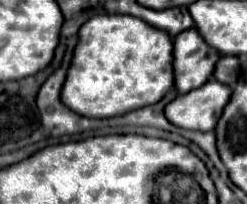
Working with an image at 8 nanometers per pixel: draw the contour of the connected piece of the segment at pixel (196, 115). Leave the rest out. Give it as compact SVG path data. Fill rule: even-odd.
M209 79L203 87L175 97L165 107L165 117L181 127L193 131L213 131L225 103L229 101L229 87Z

